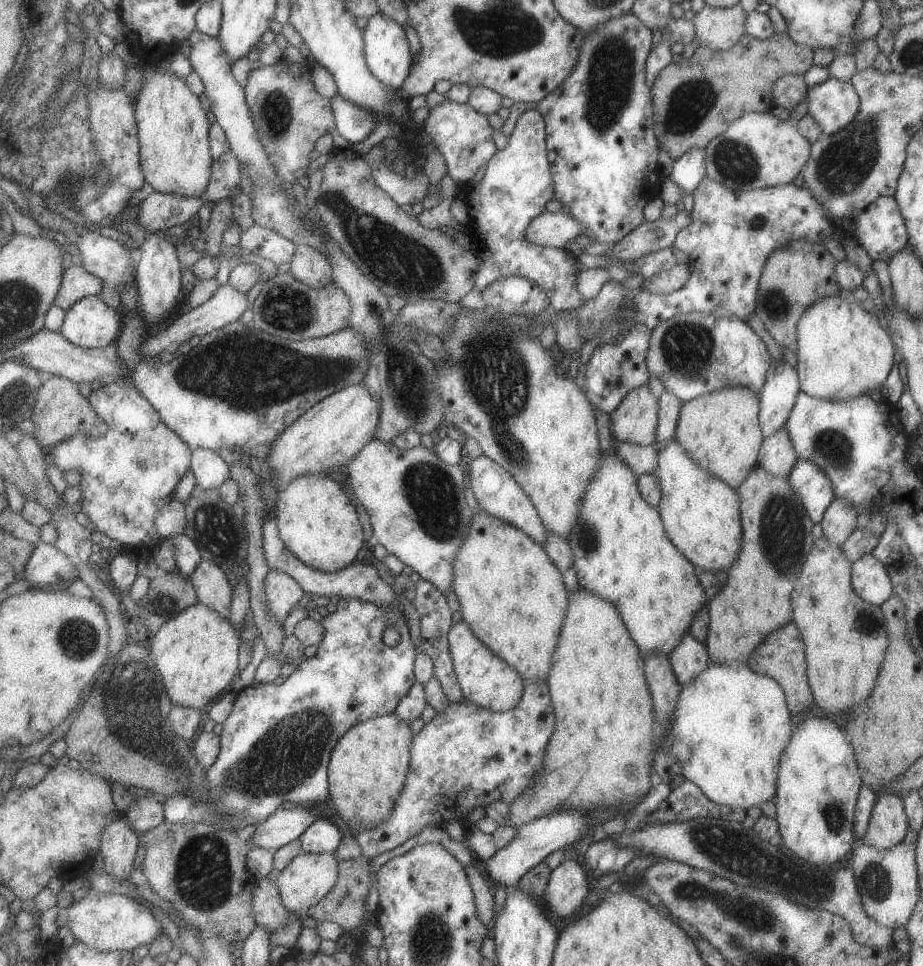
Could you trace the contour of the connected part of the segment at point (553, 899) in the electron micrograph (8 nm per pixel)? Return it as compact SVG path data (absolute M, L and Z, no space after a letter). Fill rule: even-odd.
M575 860L562 862L550 873L550 880L542 900L550 916L564 919L582 909L590 892L588 870Z

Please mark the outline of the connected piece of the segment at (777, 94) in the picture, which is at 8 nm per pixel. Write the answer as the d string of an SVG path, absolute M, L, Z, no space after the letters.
M785 74L774 83L774 105L791 111L798 104L807 102L808 89L804 75Z

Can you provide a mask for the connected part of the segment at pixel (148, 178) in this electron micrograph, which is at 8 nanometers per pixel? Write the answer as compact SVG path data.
M138 63L142 90L136 94L135 117L140 143L142 172L145 181L164 194L196 198L205 194L212 176L210 122L199 96L186 85L185 79L160 72Z

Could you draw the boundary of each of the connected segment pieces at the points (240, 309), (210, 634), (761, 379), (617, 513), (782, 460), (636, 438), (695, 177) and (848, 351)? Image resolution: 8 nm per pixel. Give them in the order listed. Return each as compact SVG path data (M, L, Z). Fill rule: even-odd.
M229 283L220 285L217 292L208 301L204 302L204 304L196 308L181 309L175 317L162 326L162 329L165 326L166 332L161 330L160 327L157 329L154 338L150 336L146 342L142 342L142 354L144 356L158 356L160 352L174 354L182 342L188 342L194 336L203 337L205 334L211 333L213 330L218 330L228 323L238 321L241 315L246 312L247 308L248 298L246 293L241 293Z
M199 602L162 624L160 630L150 636L147 646L173 704L202 710L230 690L233 678L240 673L241 639L229 620Z
M701 312L678 313L658 323L658 326L650 331L650 346L646 354L646 366L649 373L652 377L658 378L664 384L665 390L676 394L676 398L682 400L683 403L700 398L704 394L722 390L722 388L732 388L732 386L750 388L756 396L762 394L768 368L773 360L764 341L744 320L716 318L714 314L702 314Z
M614 446L610 452L600 456L600 468L592 482L586 486L586 494L582 496L580 506L578 524L572 528L567 540L574 554L579 588L614 604L644 657L660 654L669 657L689 632L694 616L704 606L708 606L708 596L704 594L704 588L697 577L699 570L670 542L659 509L652 508L642 498L638 490L638 477L616 454Z
M786 426L763 438L757 457L757 465L766 470L766 474L788 478L797 463L798 454L794 450Z
M646 386L631 390L610 415L615 440L637 445L656 441L659 401Z
M690 148L680 158L674 161L672 182L676 182L680 188L686 192L692 193L692 190L698 186L698 182L707 174L706 150L705 148Z
M850 295L826 296L806 310L798 322L797 373L800 390L813 397L836 402L864 396L870 390L880 390L894 366L896 350L891 336L879 321L876 315L863 310L860 302Z

